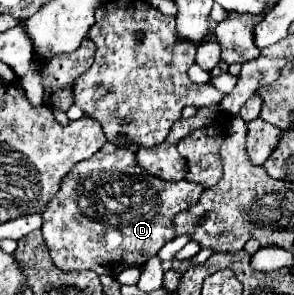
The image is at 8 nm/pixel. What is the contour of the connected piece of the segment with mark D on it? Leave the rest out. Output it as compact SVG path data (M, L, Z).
M106 142L100 152L92 158L78 162L70 174L60 184L60 190L52 202L48 202L42 212L42 234L44 242L50 250L54 264L66 272L78 270L94 270L96 274L118 276L128 266L142 266L150 260L168 240L176 236L172 230L172 218L180 210L190 208L198 202L202 194L202 186L192 184L188 180L164 182L162 178L150 176L136 162L136 154L128 148L118 148L112 142Z

